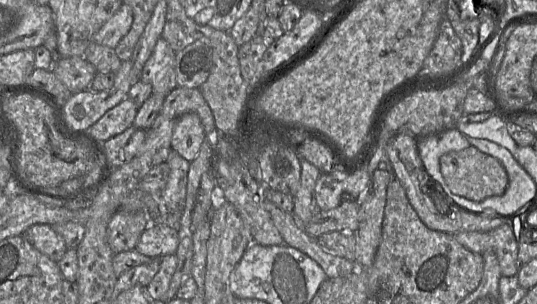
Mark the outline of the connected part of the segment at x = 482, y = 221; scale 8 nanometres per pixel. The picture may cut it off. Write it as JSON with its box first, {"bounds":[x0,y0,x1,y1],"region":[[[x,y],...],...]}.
{"bounds":[387,133,510,234],"region":[[[398,133],[387,144],[387,155],[393,168],[394,176],[403,186],[407,198],[421,221],[430,229],[456,234],[466,231],[488,232],[509,222],[510,217],[503,217],[496,212],[470,212],[458,206],[426,171],[419,156],[417,138],[410,133]]]}

